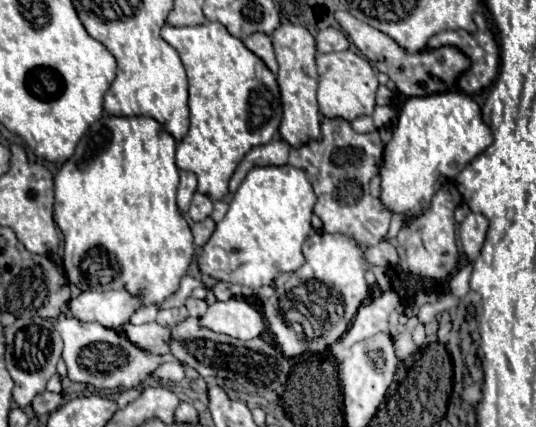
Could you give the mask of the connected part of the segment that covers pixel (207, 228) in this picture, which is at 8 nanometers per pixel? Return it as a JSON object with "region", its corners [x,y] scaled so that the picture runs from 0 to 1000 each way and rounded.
{"region":[[[384,511],[381,520],[358,520],[358,515],[351,515],[351,520],[354,520],[358,548],[362,548],[362,571],[381,576],[388,567],[388,557],[396,553],[396,543],[399,543],[399,529],[403,529],[399,515]]]}

